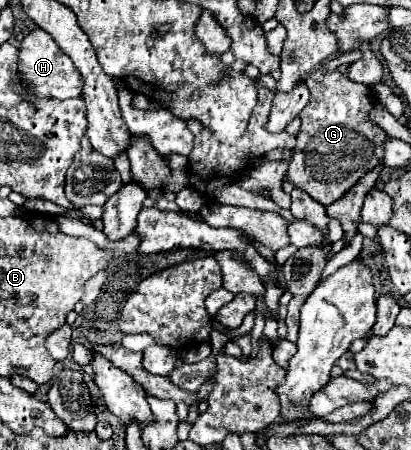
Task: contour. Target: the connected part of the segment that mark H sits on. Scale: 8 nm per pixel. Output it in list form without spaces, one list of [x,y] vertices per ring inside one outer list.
[[[40,28],[30,32],[24,38],[24,44],[20,44],[20,72],[22,72],[22,82],[30,84],[38,96],[50,96],[58,100],[82,96],[84,80],[80,72],[74,68],[68,56],[54,44],[52,36],[48,32],[42,32]]]

